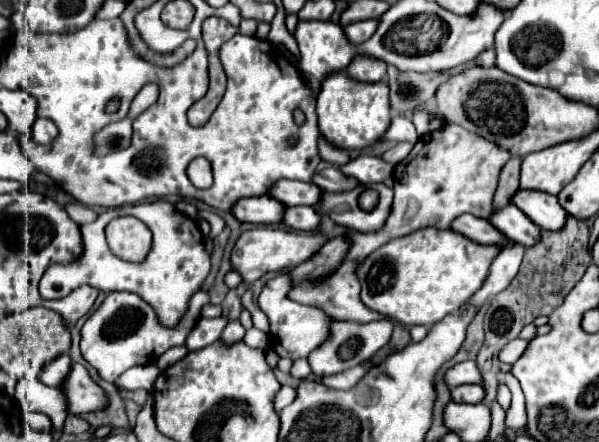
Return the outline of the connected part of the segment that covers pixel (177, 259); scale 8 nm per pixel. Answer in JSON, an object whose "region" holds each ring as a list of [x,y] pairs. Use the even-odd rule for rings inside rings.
{"region":[[[163,199],[107,209],[97,217],[97,221],[89,225],[81,225],[81,233],[83,233],[83,255],[77,261],[67,265],[61,265],[61,263],[51,265],[39,283],[41,297],[45,299],[65,297],[75,287],[81,287],[81,285],[91,285],[103,291],[131,291],[141,295],[147,303],[153,305],[163,325],[173,327],[187,311],[189,297],[201,289],[201,283],[205,281],[211,267],[209,253],[205,249],[205,237],[199,225],[187,215],[179,213],[175,205]],[[119,215],[133,215],[151,229],[153,245],[143,263],[125,263],[123,259],[115,257],[109,251],[105,243],[105,225]]]}

